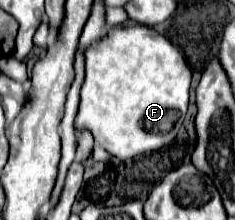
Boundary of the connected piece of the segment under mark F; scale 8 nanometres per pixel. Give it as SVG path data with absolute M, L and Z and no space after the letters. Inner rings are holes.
M142 24L114 28L84 50L84 82L80 88L80 106L74 128L88 130L94 136L95 146L112 154L110 160L132 160L144 152L160 150L176 138L178 128L182 126L188 110L190 80L192 72L184 56L162 34Z

